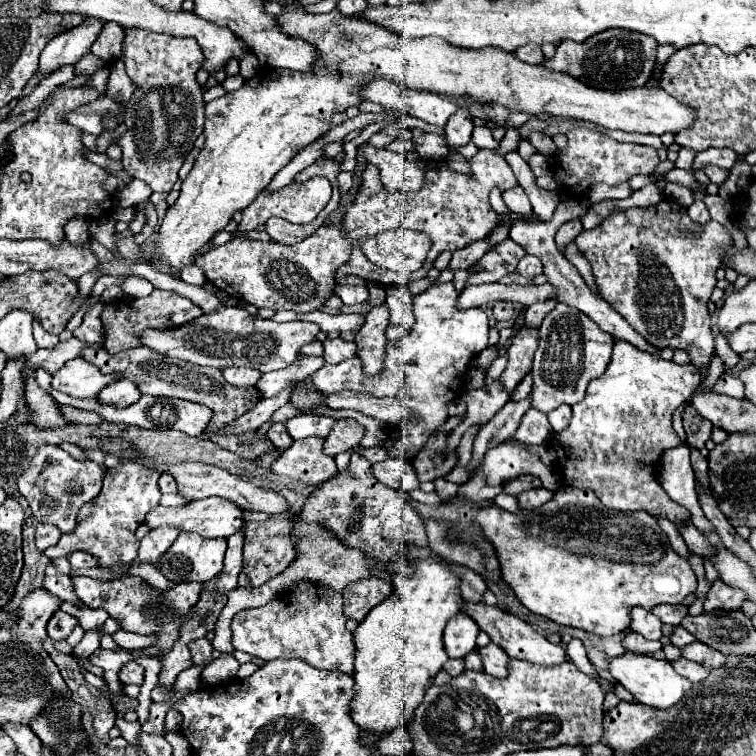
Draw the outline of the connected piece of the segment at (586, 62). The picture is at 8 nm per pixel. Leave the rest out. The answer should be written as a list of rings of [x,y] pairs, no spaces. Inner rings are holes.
[[[609,29],[609,33],[597,33],[593,41],[563,41],[555,55],[541,65],[551,71],[569,73],[573,79],[593,89],[631,89],[641,87],[651,79],[655,67],[657,41],[653,37],[641,37],[639,33],[621,33],[621,29]]]

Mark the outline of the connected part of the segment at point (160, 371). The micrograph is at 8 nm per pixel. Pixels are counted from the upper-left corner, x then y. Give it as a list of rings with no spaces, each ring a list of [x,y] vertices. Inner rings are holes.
[[[85,347],[81,349],[81,357],[85,361],[91,361],[101,369],[105,375],[119,375],[121,379],[133,381],[143,395],[157,395],[157,397],[179,397],[179,399],[189,399],[193,403],[203,403],[211,407],[213,411],[213,421],[209,423],[205,433],[213,433],[213,429],[235,421],[241,413],[257,405],[261,401],[261,395],[257,393],[255,387],[233,387],[229,385],[223,377],[221,371],[215,367],[201,367],[193,365],[189,361],[179,361],[175,357],[167,357],[163,353],[157,353],[147,347],[137,347],[137,349],[127,349],[121,353],[107,353],[105,349],[93,349]]]

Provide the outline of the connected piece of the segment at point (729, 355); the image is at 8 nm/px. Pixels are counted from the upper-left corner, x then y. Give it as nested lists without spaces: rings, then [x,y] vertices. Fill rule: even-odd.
[[[717,334],[715,337],[715,353],[723,361],[725,371],[734,367],[740,359],[740,356],[731,349],[721,334]]]

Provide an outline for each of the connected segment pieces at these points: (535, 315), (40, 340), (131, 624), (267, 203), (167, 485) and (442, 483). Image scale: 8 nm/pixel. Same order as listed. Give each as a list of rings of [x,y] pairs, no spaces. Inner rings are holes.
[[[547,301],[545,305],[531,305],[531,307],[527,307],[523,329],[537,329],[541,325],[545,313],[549,313],[549,309],[553,309],[553,305],[555,305],[555,301]]]
[[[37,319],[33,321],[33,337],[35,337],[35,341],[37,341],[39,347],[53,347],[53,345],[57,345],[60,342],[59,337],[47,333]]]
[[[123,575],[113,581],[99,581],[91,577],[75,577],[73,587],[77,597],[91,609],[105,609],[111,619],[115,619],[121,629],[133,631],[139,635],[155,635],[155,647],[159,647],[159,659],[173,649],[179,639],[179,629],[183,617],[187,617],[199,601],[203,583],[173,583],[169,589],[157,589],[145,579],[135,575]]]
[[[313,177],[307,183],[289,183],[287,187],[279,189],[279,191],[267,191],[265,189],[241,213],[239,231],[253,231],[253,229],[263,225],[273,215],[283,217],[285,221],[291,221],[291,223],[311,223],[319,215],[319,211],[327,205],[329,197],[331,197],[331,183],[325,177]]]
[[[161,473],[161,479],[159,479],[159,487],[163,493],[175,493],[177,491],[177,481],[171,473]]]
[[[437,479],[435,481],[435,491],[437,491],[437,495],[443,499],[443,501],[451,501],[451,499],[455,499],[457,497],[457,485],[453,485],[453,483],[449,483],[449,481],[445,481],[445,479]]]

